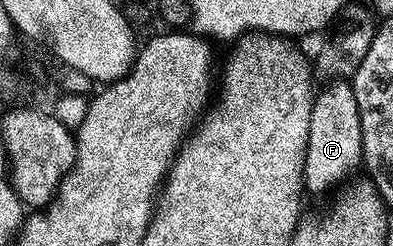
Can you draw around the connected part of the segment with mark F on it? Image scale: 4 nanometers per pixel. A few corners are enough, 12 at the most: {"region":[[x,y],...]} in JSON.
{"region":[[350,81],[314,97],[303,165],[308,195],[363,162]]}

